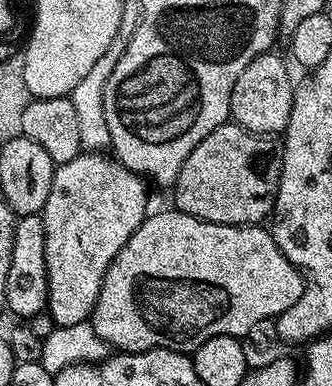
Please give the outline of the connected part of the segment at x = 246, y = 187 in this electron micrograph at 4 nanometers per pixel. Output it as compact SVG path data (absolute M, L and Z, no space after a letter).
M228 123L209 131L185 159L173 186L174 208L218 225L258 225L270 218L283 166L280 146L266 136Z

